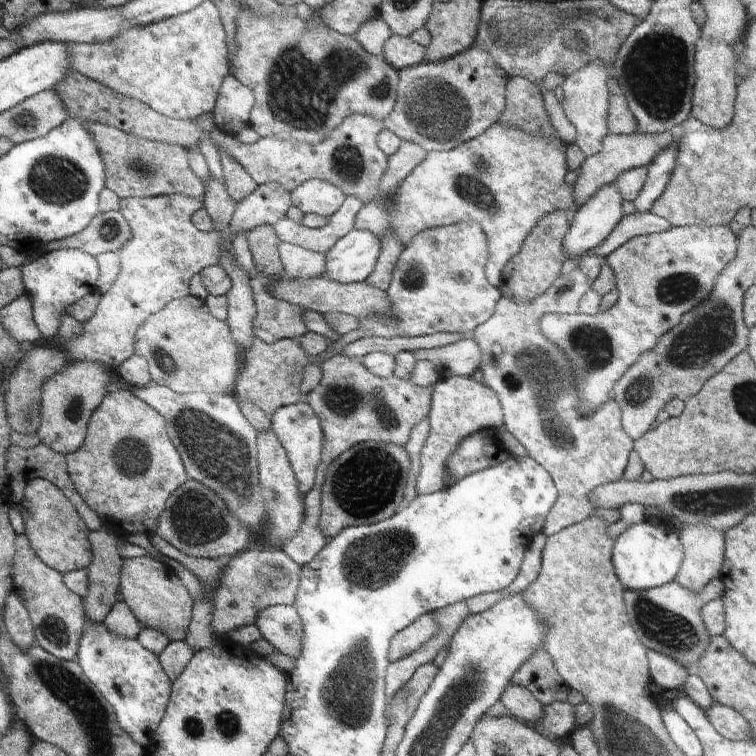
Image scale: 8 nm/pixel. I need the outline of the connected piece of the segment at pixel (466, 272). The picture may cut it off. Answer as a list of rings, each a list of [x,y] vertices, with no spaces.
[[[463,221],[458,224],[445,225],[424,230],[416,234],[398,258],[398,263],[392,272],[392,281],[385,291],[389,301],[388,314],[368,314],[356,317],[358,333],[364,332],[364,337],[412,338],[436,334],[439,332],[466,333],[474,331],[476,326],[483,324],[494,314],[501,298],[501,293],[486,279],[485,265],[489,260],[489,245],[482,228],[472,222]]]

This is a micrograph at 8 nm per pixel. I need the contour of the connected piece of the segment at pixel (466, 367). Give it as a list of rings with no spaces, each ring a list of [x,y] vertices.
[[[460,340],[455,344],[430,350],[412,350],[412,354],[417,361],[429,361],[440,373],[448,376],[471,377],[481,362],[480,348],[474,340]]]

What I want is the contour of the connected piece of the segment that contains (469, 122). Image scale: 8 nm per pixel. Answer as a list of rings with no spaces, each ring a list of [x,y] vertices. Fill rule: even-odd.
[[[476,46],[453,58],[436,63],[425,62],[399,71],[397,98],[392,113],[384,119],[383,129],[390,130],[402,141],[415,143],[423,150],[450,151],[485,134],[499,121],[506,105],[506,86],[509,75],[493,59]]]

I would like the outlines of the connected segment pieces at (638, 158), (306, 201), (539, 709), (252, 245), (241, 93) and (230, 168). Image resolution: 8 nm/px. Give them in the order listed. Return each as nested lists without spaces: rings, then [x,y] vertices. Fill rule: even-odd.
[[[677,131],[657,133],[656,135],[612,135],[608,134],[602,142],[602,149],[596,155],[586,157],[577,180],[573,185],[573,200],[578,208],[582,207],[599,189],[605,185],[615,183],[621,173],[625,171],[647,167],[653,157],[666,146],[676,141]]]
[[[311,179],[300,184],[291,192],[292,206],[302,213],[312,213],[322,218],[335,214],[344,202],[344,194],[338,186],[324,182],[324,180]]]
[[[509,684],[501,695],[500,702],[515,718],[524,722],[540,722],[544,714],[542,705],[534,696],[522,686]]]
[[[266,225],[255,227],[246,232],[244,238],[258,272],[267,276],[284,275],[279,258],[280,241],[274,228]]]
[[[231,75],[226,76],[213,111],[214,124],[225,133],[238,134],[240,129],[248,126],[254,102],[255,97],[250,88]]]
[[[226,152],[220,153],[222,166],[222,176],[224,176],[225,186],[231,200],[238,204],[244,200],[248,194],[256,190],[258,184],[250,177],[250,174]]]

